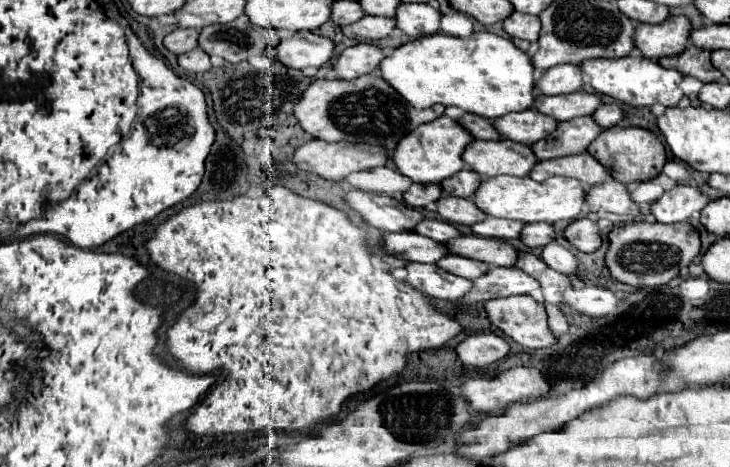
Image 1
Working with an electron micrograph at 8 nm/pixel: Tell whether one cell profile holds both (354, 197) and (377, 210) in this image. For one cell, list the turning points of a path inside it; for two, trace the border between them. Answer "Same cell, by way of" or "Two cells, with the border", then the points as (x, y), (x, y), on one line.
Same cell, by way of (366, 204)

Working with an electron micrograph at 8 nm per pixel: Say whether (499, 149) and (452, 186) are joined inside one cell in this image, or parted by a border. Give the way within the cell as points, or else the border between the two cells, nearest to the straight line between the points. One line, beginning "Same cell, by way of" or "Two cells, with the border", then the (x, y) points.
Two cells, with the border (466, 168), (473, 170), (474, 172), (476, 172), (476, 174), (479, 174), (483, 179)

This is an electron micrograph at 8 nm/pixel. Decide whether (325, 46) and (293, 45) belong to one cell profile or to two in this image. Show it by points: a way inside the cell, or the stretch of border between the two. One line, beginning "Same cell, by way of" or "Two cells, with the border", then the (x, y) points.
Same cell, by way of (324, 48)

